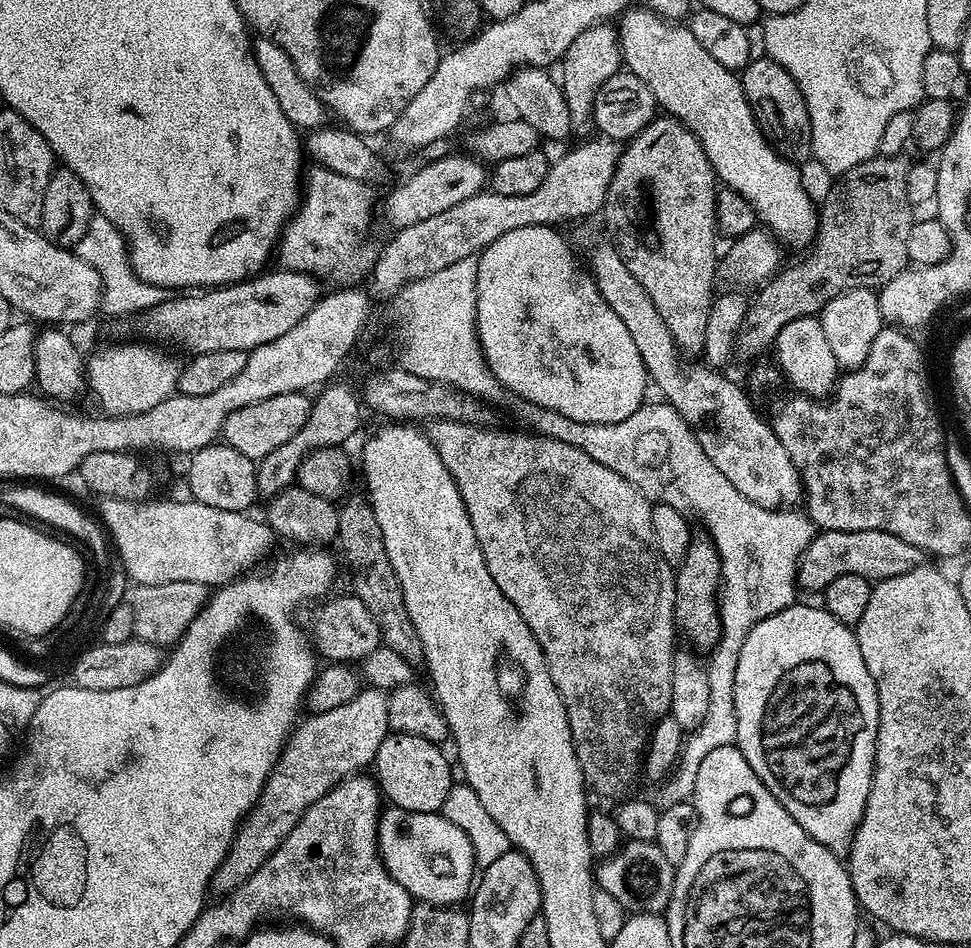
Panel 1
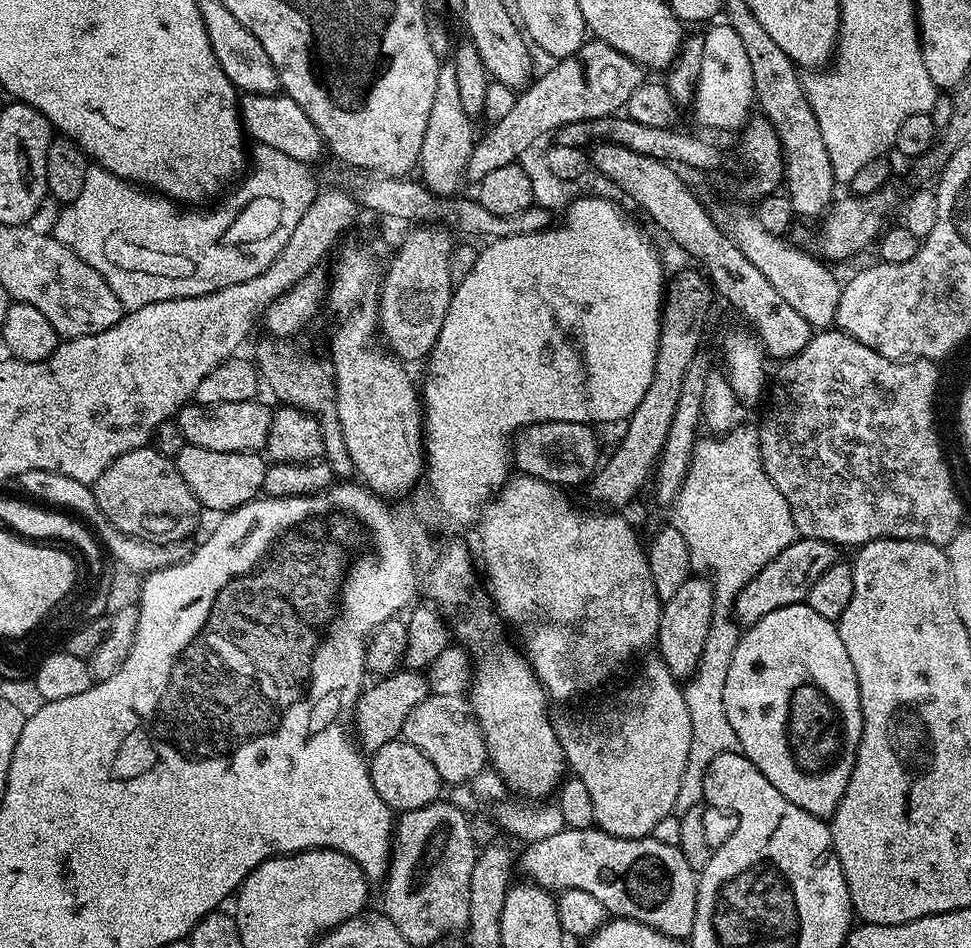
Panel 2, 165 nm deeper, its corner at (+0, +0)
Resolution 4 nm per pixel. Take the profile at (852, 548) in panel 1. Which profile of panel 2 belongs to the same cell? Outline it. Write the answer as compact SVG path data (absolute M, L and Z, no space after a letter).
M797 538L793 544L786 546L786 550L782 550L782 554L778 554L778 558L766 562L759 574L746 582L746 586L742 586L736 596L735 619L747 626L774 610L782 610L782 606L805 603L810 594L810 586L814 586L814 582L818 582L818 578L822 578L822 574L837 563L836 552L837 545L829 540Z

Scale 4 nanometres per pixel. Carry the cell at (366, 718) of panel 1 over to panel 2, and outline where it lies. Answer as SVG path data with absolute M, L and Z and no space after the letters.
M397 670L372 683L361 691L354 713L354 732L359 747L368 754L377 752L386 746L386 742L397 739L403 733L406 714L410 714L410 710L414 710L414 706L418 706L418 702L430 694L425 673L420 670Z

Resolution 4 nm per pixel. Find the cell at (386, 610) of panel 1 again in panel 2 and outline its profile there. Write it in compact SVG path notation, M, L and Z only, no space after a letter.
M269 335L268 340L260 340L256 344L254 363L261 381L280 399L284 406L301 408L316 417L322 430L323 463L330 466L333 477L348 482L356 476L356 467L350 458L350 450L346 448L346 438L342 438L342 422L338 418L338 402L336 401L336 378L327 363L324 364L316 356L311 356L304 348L299 348L292 338L281 338Z

